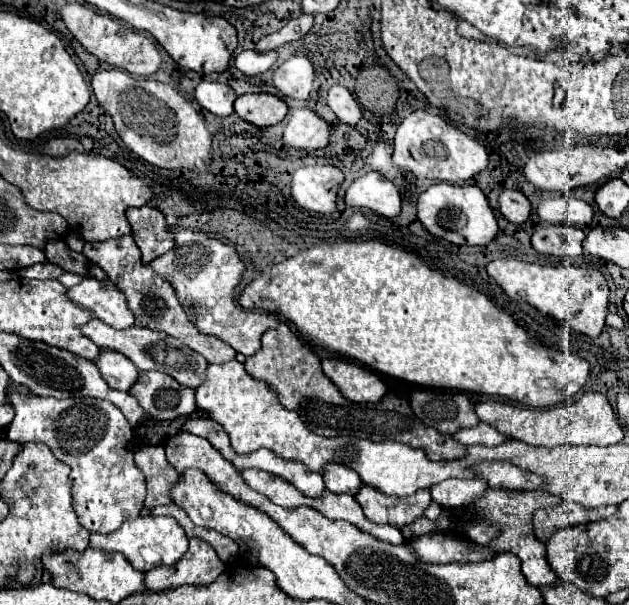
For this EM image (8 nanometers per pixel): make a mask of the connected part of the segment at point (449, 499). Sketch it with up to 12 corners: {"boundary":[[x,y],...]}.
{"boundary":[[447,479],[431,487],[441,507],[461,507],[485,495],[483,479]]}

